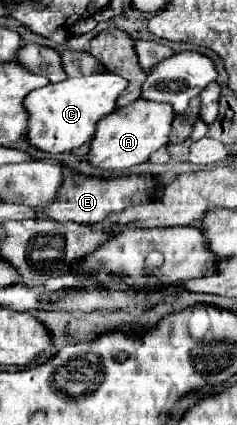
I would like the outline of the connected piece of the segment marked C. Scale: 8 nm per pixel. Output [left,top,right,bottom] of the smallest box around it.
[24,71,128,153]

